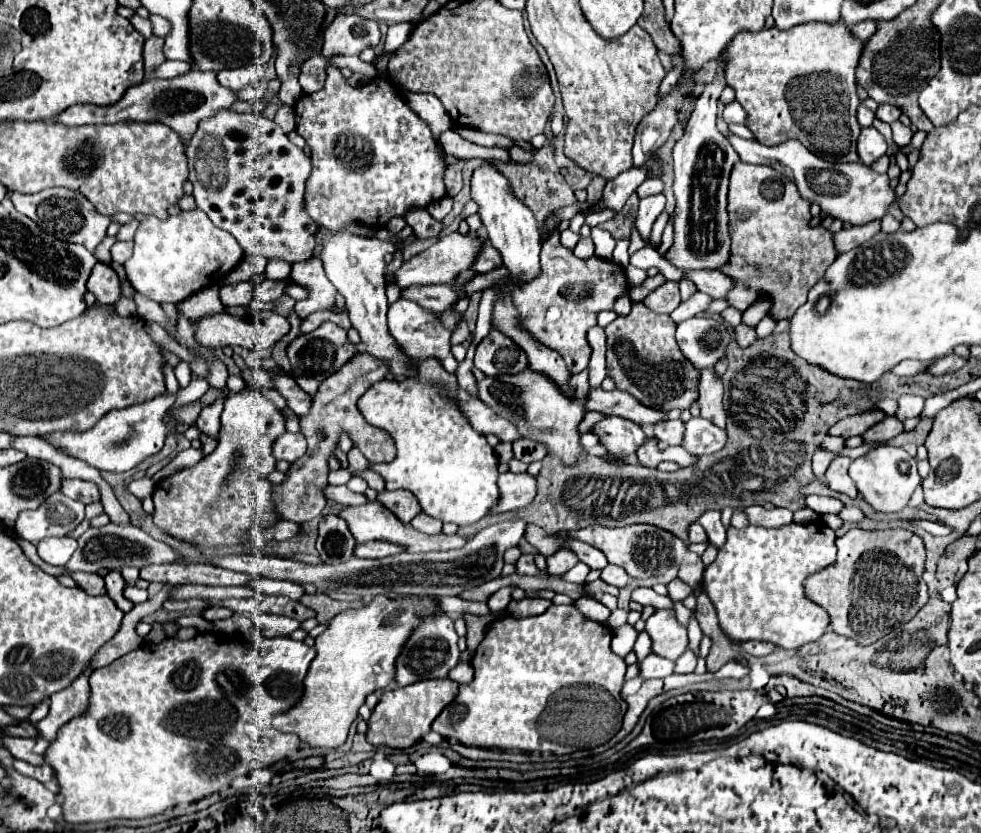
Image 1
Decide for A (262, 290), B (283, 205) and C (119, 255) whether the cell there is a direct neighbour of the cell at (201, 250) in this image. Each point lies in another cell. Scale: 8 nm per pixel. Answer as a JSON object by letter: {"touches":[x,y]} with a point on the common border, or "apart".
{"A":"apart","B":{"touches":[220,227]},"C":{"touches":[131,254]}}

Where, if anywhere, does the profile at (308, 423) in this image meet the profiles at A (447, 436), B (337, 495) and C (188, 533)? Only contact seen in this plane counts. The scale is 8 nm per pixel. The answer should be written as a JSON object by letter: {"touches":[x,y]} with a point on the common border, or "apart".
{"A":{"touches":[376,427]},"B":{"touches":[323,493]},"C":{"touches":[274,503]}}

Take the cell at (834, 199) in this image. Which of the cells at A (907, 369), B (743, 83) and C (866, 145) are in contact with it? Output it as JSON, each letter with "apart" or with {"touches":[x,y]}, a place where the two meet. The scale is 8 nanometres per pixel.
{"A":"apart","B":{"touches":[807,149]},"C":{"touches":[864,163]}}

